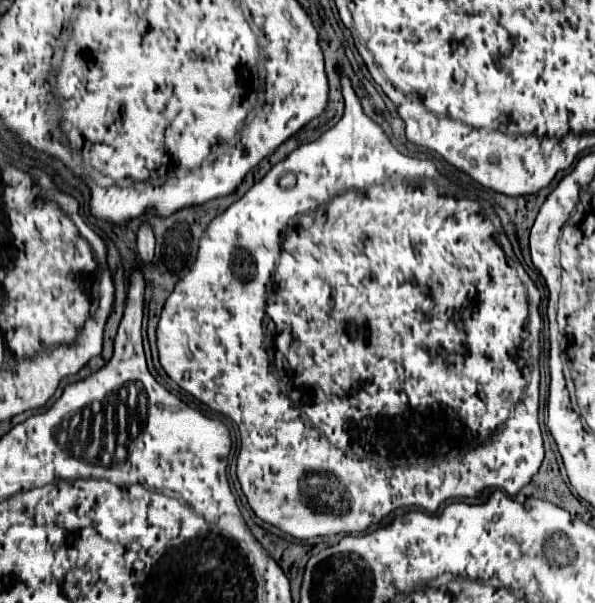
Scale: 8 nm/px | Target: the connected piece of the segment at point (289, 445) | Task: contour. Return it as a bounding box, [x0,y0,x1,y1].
[157,66,545,540]

